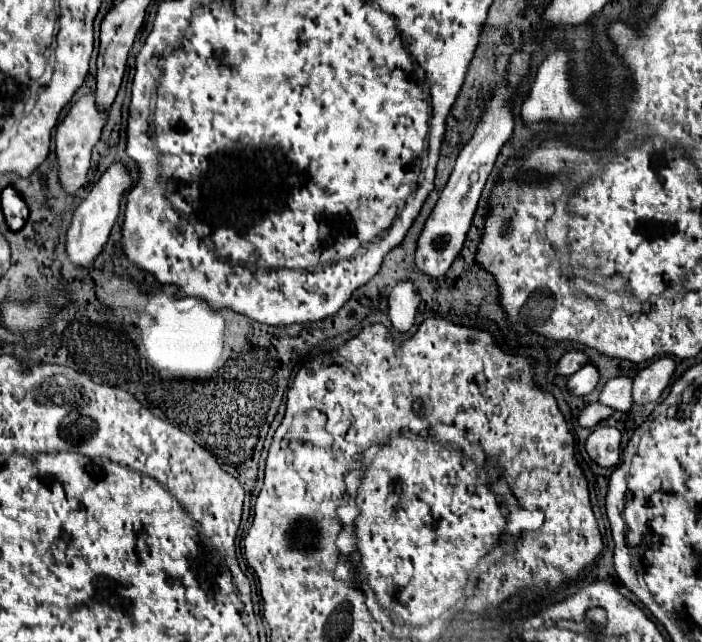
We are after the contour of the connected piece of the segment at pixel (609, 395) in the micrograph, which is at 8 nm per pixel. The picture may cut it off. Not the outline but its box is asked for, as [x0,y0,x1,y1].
[600,376,632,412]

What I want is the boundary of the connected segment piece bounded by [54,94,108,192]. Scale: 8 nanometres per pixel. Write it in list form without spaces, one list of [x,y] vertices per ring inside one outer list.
[[[86,94],[68,110],[66,118],[56,128],[54,142],[56,142],[56,156],[60,166],[60,182],[66,192],[76,192],[86,182],[86,174],[90,168],[90,152],[94,144],[100,140],[106,118],[108,118],[108,112],[98,108],[96,94]]]

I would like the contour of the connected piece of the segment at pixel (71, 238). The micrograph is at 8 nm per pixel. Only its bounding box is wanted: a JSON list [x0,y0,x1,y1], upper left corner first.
[66,162,132,266]

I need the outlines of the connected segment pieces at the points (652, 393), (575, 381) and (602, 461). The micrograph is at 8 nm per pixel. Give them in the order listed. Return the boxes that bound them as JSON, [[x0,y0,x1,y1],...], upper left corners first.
[[634,356,676,402],[568,364,600,396],[586,426,622,468]]

